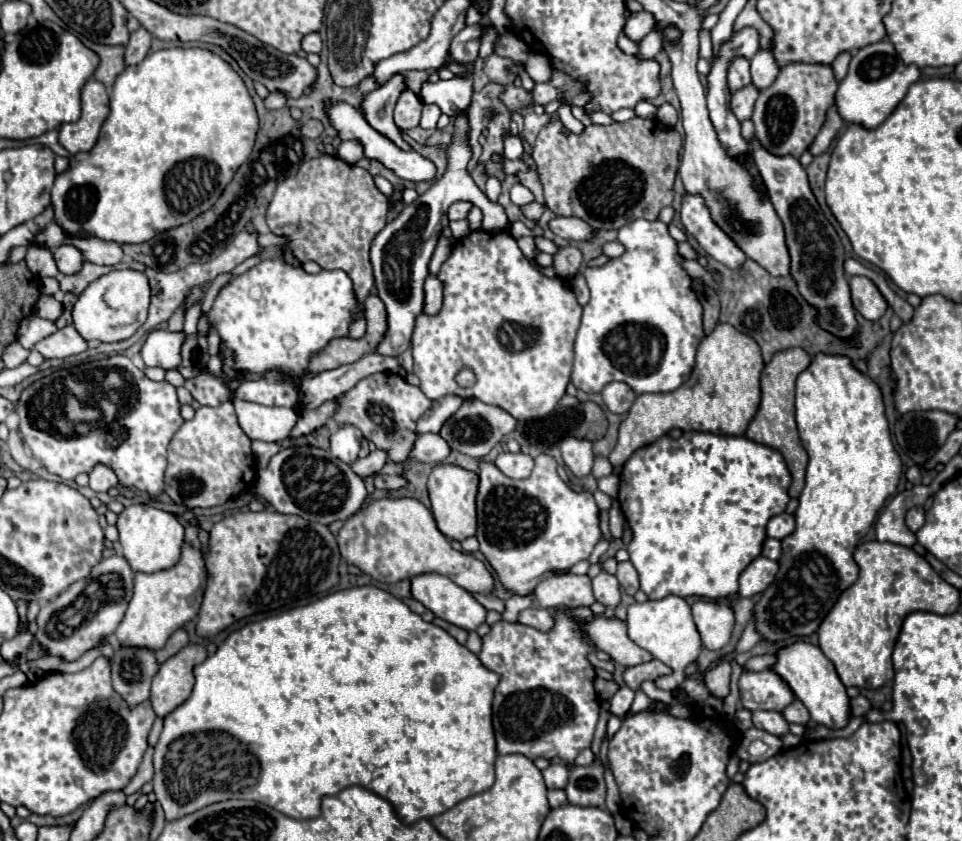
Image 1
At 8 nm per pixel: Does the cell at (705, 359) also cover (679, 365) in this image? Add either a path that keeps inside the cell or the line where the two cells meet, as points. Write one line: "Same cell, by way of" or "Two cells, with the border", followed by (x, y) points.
Two cells, with the border (637, 395), (673, 392), (682, 386), (684, 382), (687, 382), (692, 375), (692, 370), (696, 363), (698, 346), (707, 335)

